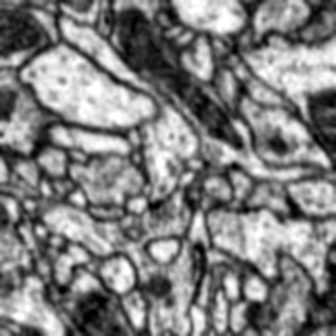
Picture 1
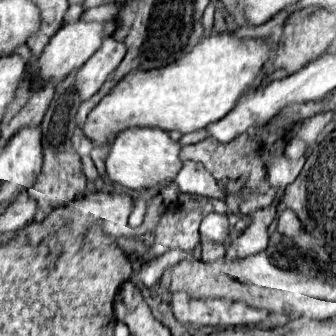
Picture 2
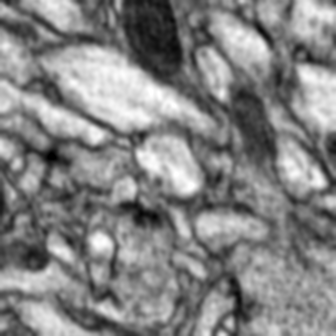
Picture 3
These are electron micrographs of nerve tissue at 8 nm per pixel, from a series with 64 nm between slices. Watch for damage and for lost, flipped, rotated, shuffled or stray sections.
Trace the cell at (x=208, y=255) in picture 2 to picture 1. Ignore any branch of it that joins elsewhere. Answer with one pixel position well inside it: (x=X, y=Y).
(x=135, y=308)

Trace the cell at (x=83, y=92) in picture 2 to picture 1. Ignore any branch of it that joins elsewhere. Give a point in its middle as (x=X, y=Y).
(x=196, y=60)

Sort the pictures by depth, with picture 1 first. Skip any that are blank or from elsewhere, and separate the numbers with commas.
1, 3, 2

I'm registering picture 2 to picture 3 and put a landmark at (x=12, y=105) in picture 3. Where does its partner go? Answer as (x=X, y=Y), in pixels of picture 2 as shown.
(x=302, y=91)

